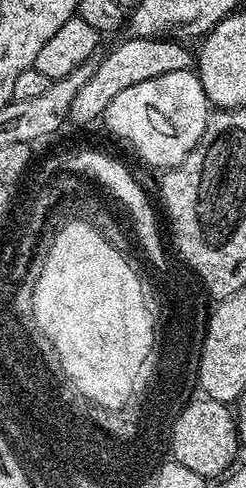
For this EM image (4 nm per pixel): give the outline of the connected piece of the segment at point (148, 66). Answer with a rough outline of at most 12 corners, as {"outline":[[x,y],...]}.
{"outline":[[133,37],[74,95],[71,120],[103,118],[126,87],[194,65],[187,44]]}

